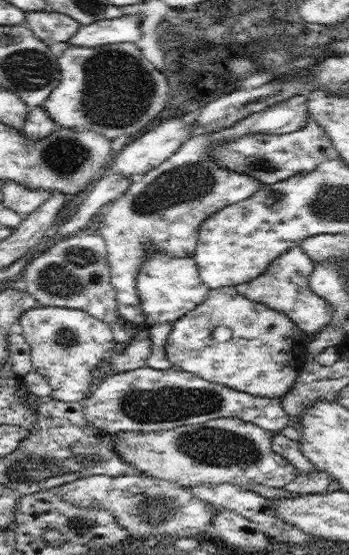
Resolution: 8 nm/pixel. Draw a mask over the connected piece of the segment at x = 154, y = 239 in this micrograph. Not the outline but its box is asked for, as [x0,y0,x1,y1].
[100,85,311,326]

